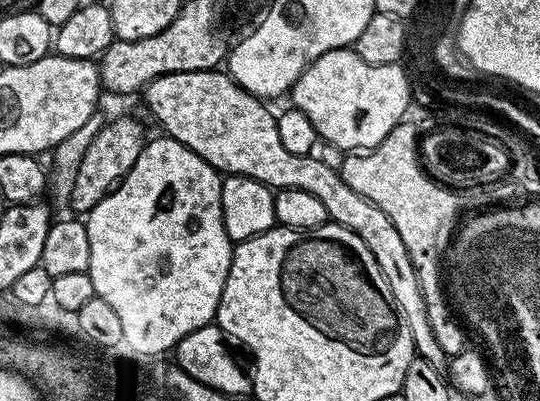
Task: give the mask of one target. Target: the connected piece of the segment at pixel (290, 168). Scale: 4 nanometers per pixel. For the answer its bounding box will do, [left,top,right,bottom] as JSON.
[142,70,446,368]

